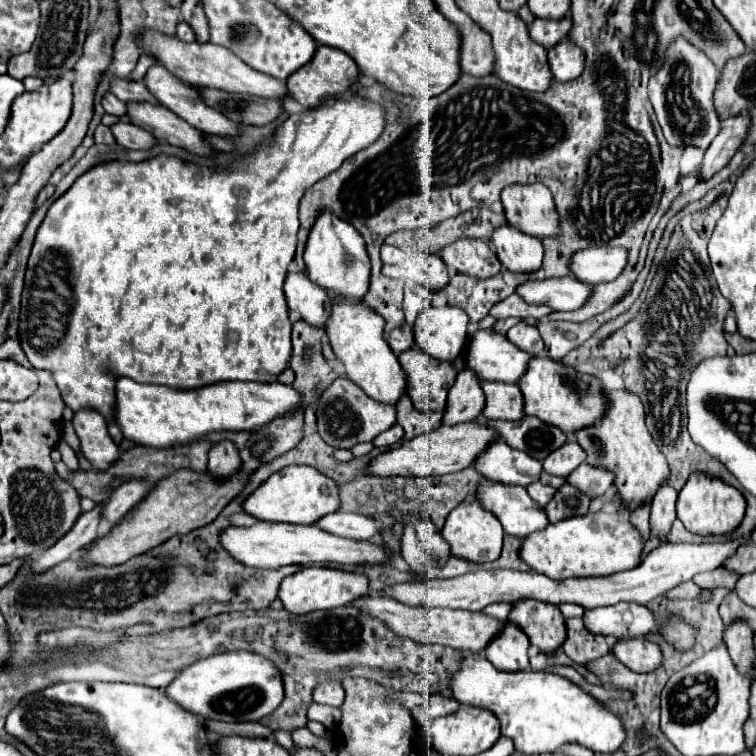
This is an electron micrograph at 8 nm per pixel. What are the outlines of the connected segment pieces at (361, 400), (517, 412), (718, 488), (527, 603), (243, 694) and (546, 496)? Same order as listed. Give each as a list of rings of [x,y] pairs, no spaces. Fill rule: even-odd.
[[[338,377],[320,397],[320,407],[316,411],[318,433],[334,449],[352,449],[356,443],[372,441],[382,431],[396,423],[396,409],[370,399],[356,383],[348,377]]]
[[[482,381],[480,387],[486,395],[486,405],[482,411],[486,419],[518,421],[524,415],[524,401],[518,385]]]
[[[690,475],[688,483],[682,487],[676,503],[678,519],[684,523],[684,527],[698,535],[724,535],[734,531],[746,511],[746,499],[744,495],[734,489],[732,485],[724,483],[722,479],[716,479],[714,475]]]
[[[520,599],[520,603],[512,603],[512,611],[508,615],[508,621],[518,625],[530,639],[532,645],[536,645],[542,653],[554,653],[566,639],[566,625],[560,609],[552,603],[540,603],[536,599]]]
[[[226,651],[200,659],[182,669],[178,677],[164,689],[164,693],[182,705],[186,711],[196,713],[200,719],[216,719],[228,723],[260,721],[270,715],[284,699],[284,683],[278,667],[264,655],[252,651]]]
[[[540,481],[532,483],[526,491],[528,491],[528,495],[530,495],[538,505],[542,505],[542,507],[548,505],[550,499],[552,499],[552,493],[556,493],[554,487],[550,487],[550,485],[542,485]]]

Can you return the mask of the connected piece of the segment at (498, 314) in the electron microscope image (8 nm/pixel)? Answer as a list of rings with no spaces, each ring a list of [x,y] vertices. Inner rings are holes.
[[[510,295],[506,297],[504,301],[496,303],[492,309],[490,309],[490,315],[494,319],[504,319],[504,317],[536,317],[536,319],[542,319],[546,315],[550,315],[552,309],[546,307],[546,305],[530,305],[526,303],[520,295]]]

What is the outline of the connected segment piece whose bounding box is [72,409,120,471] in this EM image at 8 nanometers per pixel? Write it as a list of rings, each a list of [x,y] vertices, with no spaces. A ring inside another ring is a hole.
[[[82,409],[82,411],[74,413],[72,425],[82,443],[82,453],[92,463],[92,467],[96,467],[100,471],[100,469],[108,469],[108,467],[112,467],[112,463],[116,463],[116,459],[120,457],[120,451],[118,451],[116,443],[112,441],[112,437],[108,435],[106,421],[100,413],[96,413],[92,409],[88,409],[88,411]]]

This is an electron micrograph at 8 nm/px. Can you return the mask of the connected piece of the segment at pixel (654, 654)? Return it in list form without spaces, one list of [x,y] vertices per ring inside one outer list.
[[[622,639],[612,647],[612,653],[634,673],[654,671],[662,663],[660,647],[646,639]]]

